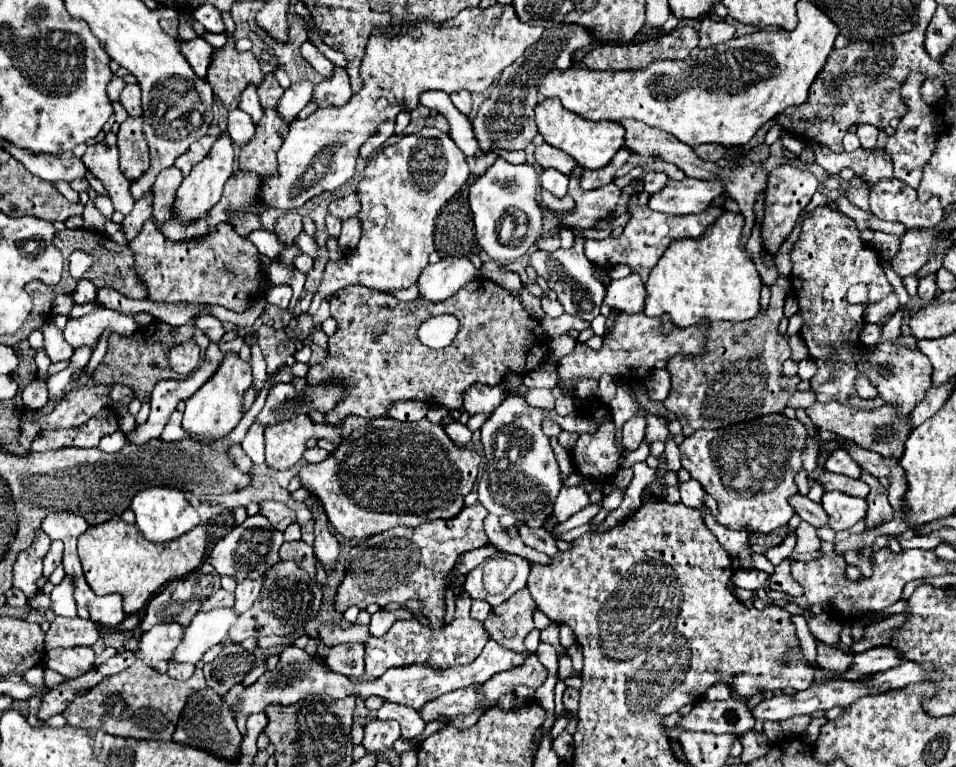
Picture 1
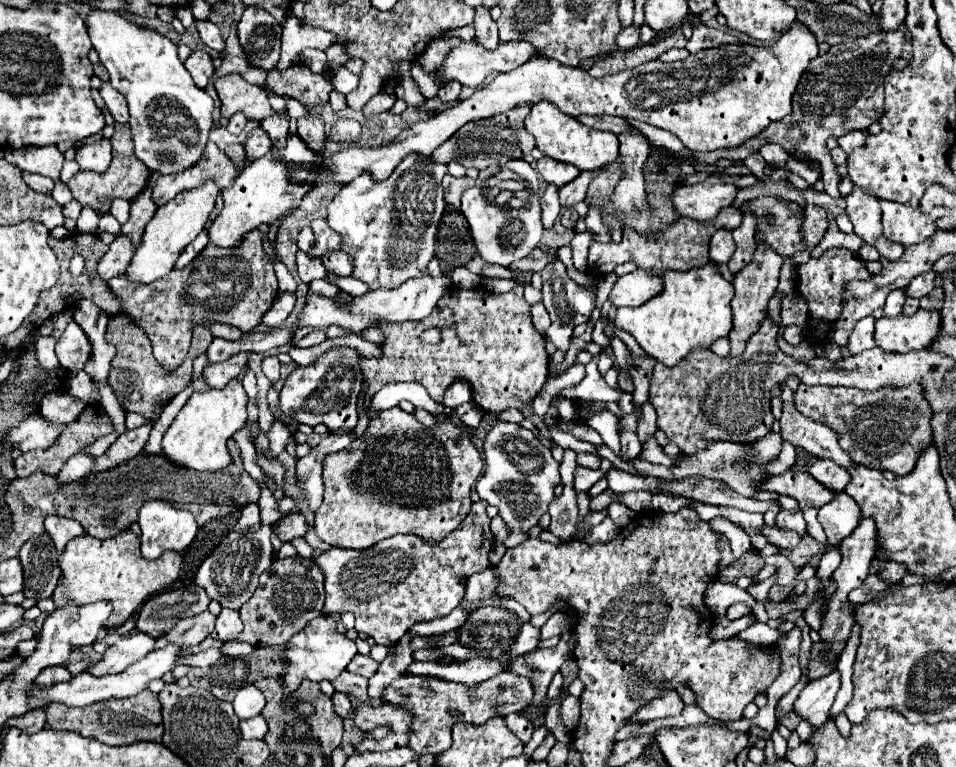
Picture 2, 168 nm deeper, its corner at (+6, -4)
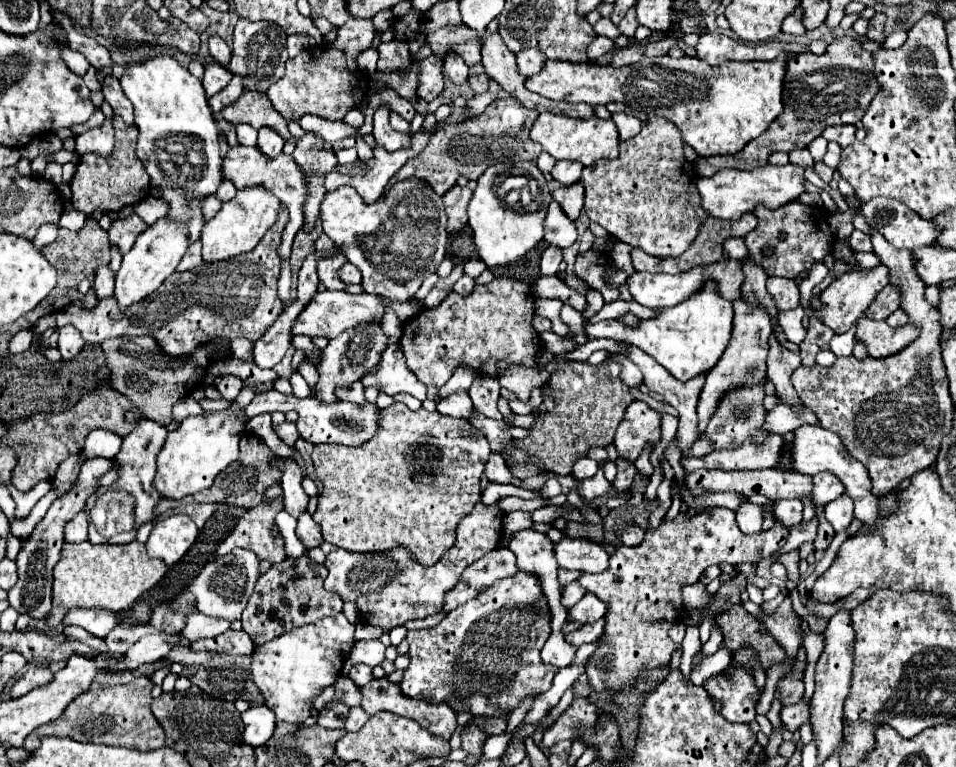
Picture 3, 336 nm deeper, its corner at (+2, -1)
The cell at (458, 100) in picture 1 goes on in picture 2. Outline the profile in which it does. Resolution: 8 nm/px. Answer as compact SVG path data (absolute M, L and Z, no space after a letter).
M446 82L444 86L440 86L438 90L438 98L442 102L456 102L460 98L460 88L462 84L460 82Z

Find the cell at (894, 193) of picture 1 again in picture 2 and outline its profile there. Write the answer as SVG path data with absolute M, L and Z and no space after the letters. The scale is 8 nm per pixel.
M882 200L882 224L884 236L902 246L926 242L936 232L932 216L888 200Z

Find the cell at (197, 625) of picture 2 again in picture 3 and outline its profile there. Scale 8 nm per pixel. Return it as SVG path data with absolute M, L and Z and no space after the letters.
M154 633L154 635L146 635L140 641L136 641L118 663L112 663L110 669L112 671L122 671L122 669L136 669L142 663L154 663L158 659L162 659L166 653L174 651L178 645L178 641L186 641L186 637L182 633L172 633L170 635L172 641L166 641L164 635Z

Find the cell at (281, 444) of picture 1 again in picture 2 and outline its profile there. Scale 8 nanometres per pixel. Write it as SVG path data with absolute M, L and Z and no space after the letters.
M274 420L270 432L268 432L268 440L270 440L270 450L274 456L280 456L286 448L286 442L290 438L290 432L286 428L286 424L282 424L280 420Z

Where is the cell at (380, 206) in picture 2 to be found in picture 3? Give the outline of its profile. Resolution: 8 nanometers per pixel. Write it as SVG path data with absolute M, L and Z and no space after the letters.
M418 177L396 181L370 205L352 187L338 187L324 197L320 215L324 233L362 271L366 293L382 293L388 299L406 301L428 275L436 273L446 253L446 207L442 197Z

